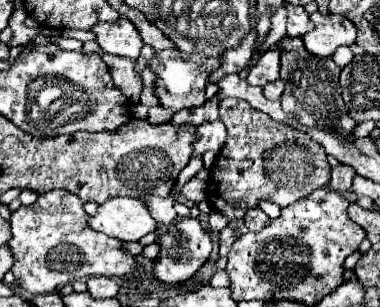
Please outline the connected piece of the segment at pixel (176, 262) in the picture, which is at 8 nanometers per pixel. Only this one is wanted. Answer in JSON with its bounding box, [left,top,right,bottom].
[154,217,212,287]

